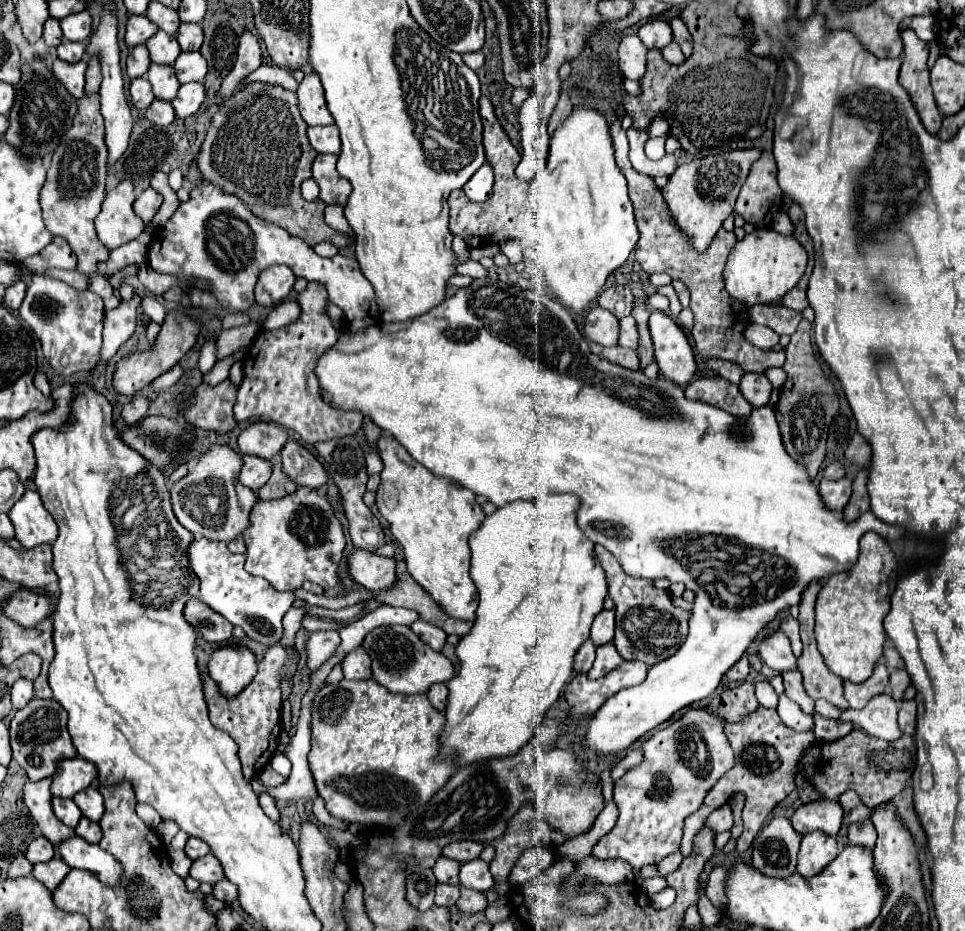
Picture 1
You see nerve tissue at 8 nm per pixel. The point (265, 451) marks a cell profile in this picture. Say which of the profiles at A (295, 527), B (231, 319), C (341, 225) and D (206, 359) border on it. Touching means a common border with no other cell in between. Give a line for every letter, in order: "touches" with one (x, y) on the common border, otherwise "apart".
A: apart
B: apart
C: apart
D: apart

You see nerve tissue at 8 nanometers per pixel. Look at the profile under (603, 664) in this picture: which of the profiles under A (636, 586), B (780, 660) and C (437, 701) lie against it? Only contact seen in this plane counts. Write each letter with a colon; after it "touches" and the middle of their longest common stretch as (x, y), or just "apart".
A: touches (617, 651)
B: apart
C: apart

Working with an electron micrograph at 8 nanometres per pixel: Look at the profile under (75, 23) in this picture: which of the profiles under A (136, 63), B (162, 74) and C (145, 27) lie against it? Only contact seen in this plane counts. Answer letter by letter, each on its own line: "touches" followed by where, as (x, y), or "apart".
A: apart
B: apart
C: apart

